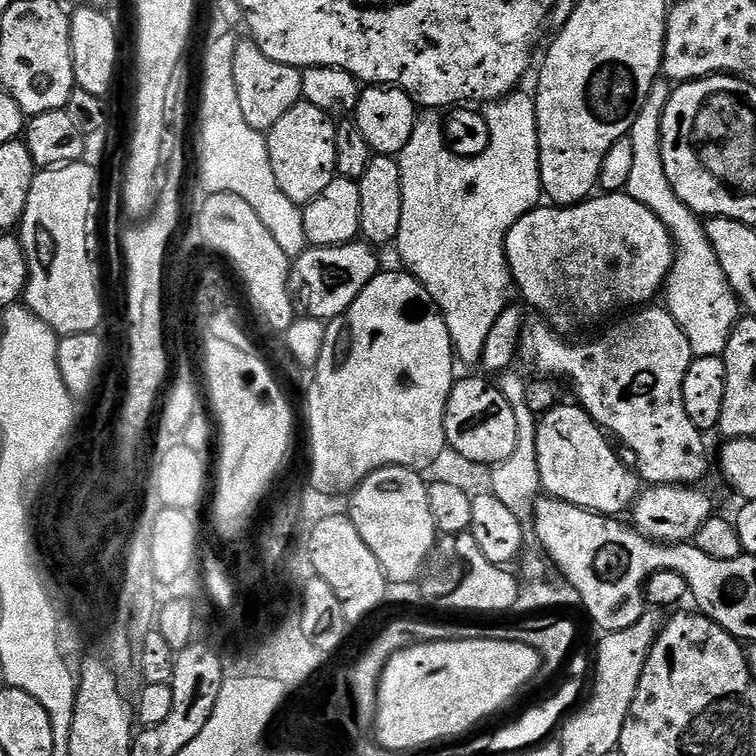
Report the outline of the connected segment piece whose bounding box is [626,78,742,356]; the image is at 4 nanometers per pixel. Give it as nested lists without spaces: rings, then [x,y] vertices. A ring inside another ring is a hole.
[[[657,79],[646,102],[642,102],[642,110],[638,110],[638,118],[630,133],[634,146],[634,167],[626,192],[650,209],[667,226],[672,236],[675,256],[666,281],[668,312],[678,322],[678,326],[682,326],[696,356],[718,356],[723,353],[736,321],[741,319],[742,305],[728,284],[726,274],[718,262],[718,254],[714,254],[714,248],[710,246],[701,217],[680,201],[666,178],[660,153],[660,123],[671,96],[669,81]]]

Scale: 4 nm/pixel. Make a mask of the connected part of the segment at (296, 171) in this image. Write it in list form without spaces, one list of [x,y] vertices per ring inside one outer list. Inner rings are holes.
[[[301,102],[295,104],[266,133],[270,166],[274,166],[274,178],[278,178],[278,190],[290,198],[290,202],[301,206],[309,204],[330,182],[336,179],[336,141],[337,121],[328,113],[318,110],[318,106]]]

